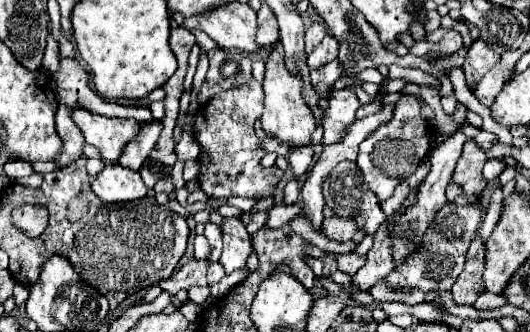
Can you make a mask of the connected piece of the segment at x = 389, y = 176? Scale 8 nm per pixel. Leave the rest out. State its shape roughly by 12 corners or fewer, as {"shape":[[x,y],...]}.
{"shape":[[417,99],[359,145],[357,163],[381,201],[431,151]]}

